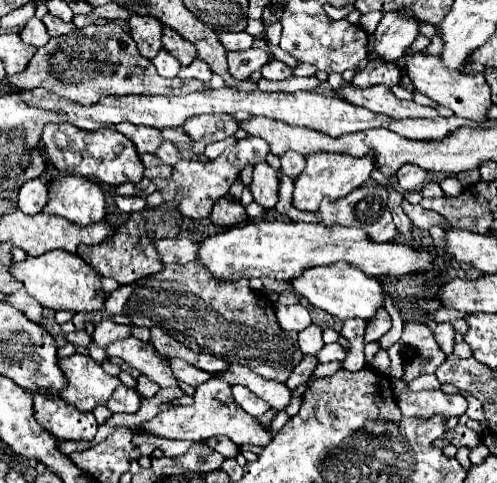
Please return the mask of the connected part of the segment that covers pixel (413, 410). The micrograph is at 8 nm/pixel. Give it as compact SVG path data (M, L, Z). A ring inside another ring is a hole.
M441 389L397 393L397 405L405 417L433 417L437 413L445 417L461 417L467 411L467 399L463 395L449 395Z

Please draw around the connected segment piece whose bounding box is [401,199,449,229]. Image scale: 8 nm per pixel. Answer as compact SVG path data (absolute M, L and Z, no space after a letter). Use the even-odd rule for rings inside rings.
M403 199L401 207L403 207L403 211L407 213L407 217L413 221L413 225L419 227L419 229L429 229L431 225L443 225L445 229L449 227L449 225L441 219L441 215L437 215L435 211L425 211L421 205L411 205L407 199Z

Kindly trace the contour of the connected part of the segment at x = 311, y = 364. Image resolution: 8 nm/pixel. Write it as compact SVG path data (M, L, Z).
M305 355L305 359L295 367L295 371L291 373L291 377L287 379L287 387L289 387L289 389L295 389L295 387L299 387L301 383L309 381L317 365L319 365L319 361L317 361L315 355Z

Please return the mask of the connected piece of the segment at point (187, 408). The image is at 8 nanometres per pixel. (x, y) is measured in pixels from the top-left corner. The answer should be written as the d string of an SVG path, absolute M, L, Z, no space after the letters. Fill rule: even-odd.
M209 379L201 387L195 389L193 399L195 399L193 405L179 405L179 407L171 407L171 409L161 411L151 421L147 421L145 427L141 427L141 431L153 433L153 435L165 437L165 439L189 439L189 441L201 441L201 439L213 437L213 435L225 435L231 441L235 441L239 447L245 443L265 447L271 441L269 427L259 425L259 421L255 417L245 413L233 401L231 385L227 385L219 379Z

